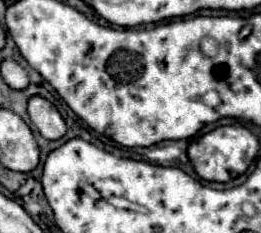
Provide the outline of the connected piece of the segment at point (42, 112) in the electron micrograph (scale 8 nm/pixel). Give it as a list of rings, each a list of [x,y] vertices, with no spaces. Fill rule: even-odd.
[[[36,95],[28,101],[28,115],[44,139],[64,137],[66,123],[64,123],[62,115],[58,113],[58,109],[44,97]]]

